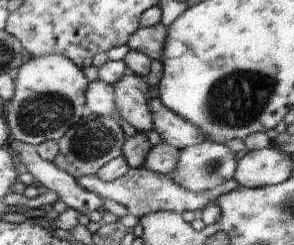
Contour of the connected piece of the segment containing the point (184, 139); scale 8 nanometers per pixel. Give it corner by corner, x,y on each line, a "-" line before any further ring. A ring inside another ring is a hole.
159,98
150,99
150,107
154,115
154,130
161,135
166,144
182,151
210,140
199,130
196,124
192,124
170,108
165,107

